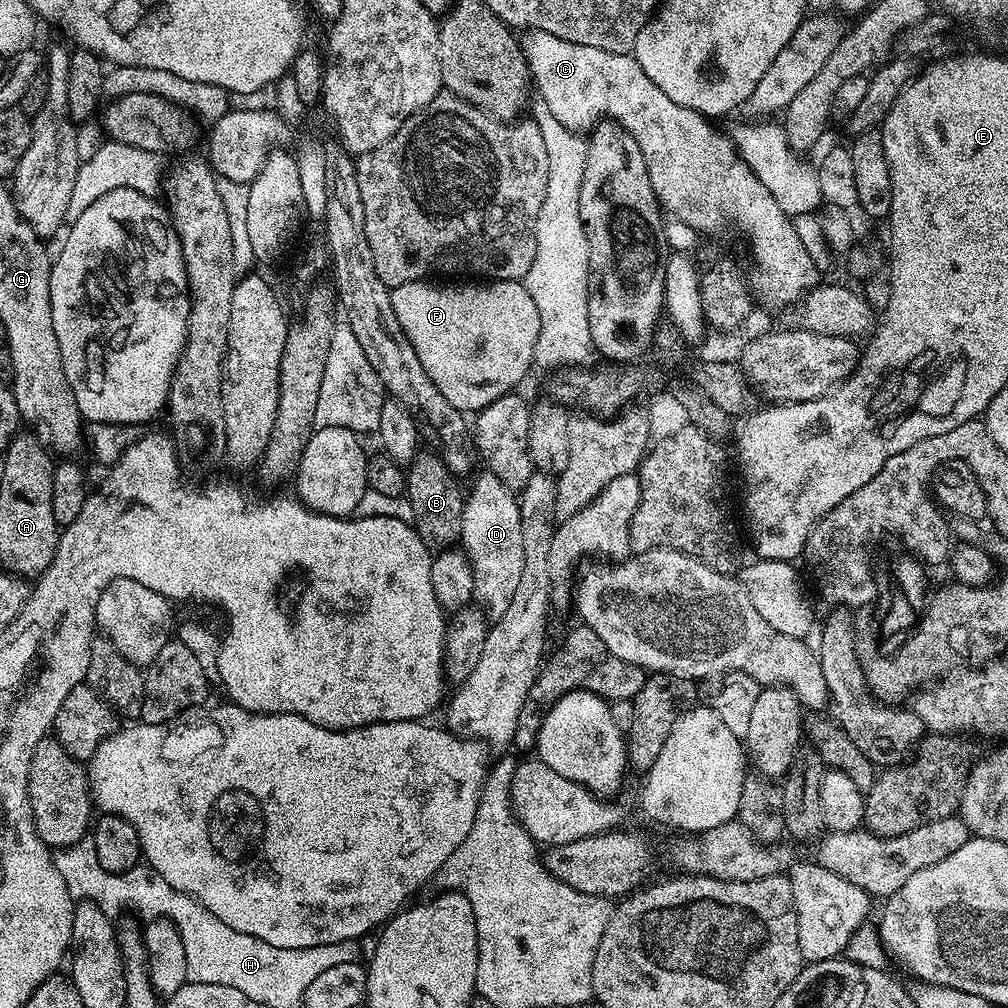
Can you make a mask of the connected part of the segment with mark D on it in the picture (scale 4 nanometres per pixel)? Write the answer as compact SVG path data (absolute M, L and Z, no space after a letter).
M487 470L478 472L471 477L472 489L469 487L466 492L459 543L472 563L475 599L479 607L489 617L498 618L506 614L506 606L510 606L510 598L514 598L518 581L522 579L520 502L517 493L494 473Z

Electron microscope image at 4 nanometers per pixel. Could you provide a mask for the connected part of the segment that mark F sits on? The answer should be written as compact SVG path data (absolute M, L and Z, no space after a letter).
M427 279L415 280L414 282L406 282L402 286L391 289L392 305L394 306L394 314L398 314L398 322L402 326L402 330L406 334L406 338L410 342L410 346L414 346L414 354L418 354L418 362L422 362L422 370L426 370L426 374L430 374L430 382L434 382L434 386L438 386L438 390L442 390L442 394L446 398L446 402L450 402L450 406L454 406L459 412L465 414L475 414L483 410L486 406L490 406L490 402L494 402L498 398L509 395L524 380L524 375L528 371L533 371L534 365L534 346L538 342L538 330L540 329L540 319L538 318L538 306L534 306L534 298L530 298L530 294L524 289L523 283L519 280L490 280L487 282L448 282L445 288L439 288L436 282L429 282Z

